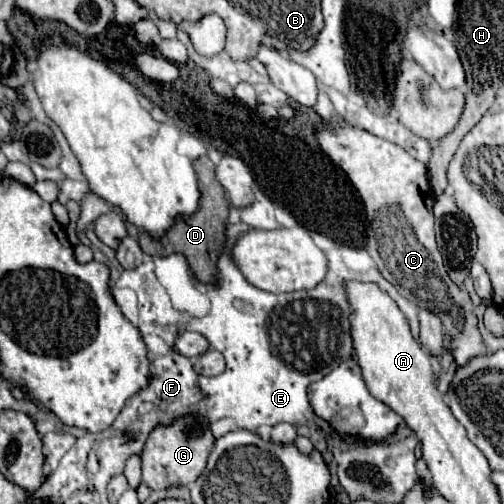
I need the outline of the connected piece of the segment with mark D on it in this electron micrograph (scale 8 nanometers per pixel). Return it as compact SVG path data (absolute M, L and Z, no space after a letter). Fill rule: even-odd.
M207 155L195 159L193 167L195 167L197 181L199 181L199 191L201 191L199 209L193 215L177 217L175 223L171 225L171 229L165 235L161 235L159 239L151 237L147 231L141 231L139 233L139 245L149 255L169 255L169 253L181 251L187 257L189 267L195 273L195 277L199 277L201 281L211 281L213 271L215 271L215 261L217 261L217 247L223 243L223 231L225 231L225 225L227 225L229 201L225 199L223 187L219 185L219 181L215 177L215 165ZM219 209L221 209L221 219L219 219Z

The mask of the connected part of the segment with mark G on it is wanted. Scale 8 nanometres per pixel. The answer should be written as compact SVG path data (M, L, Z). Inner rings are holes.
M175 417L173 423L163 425L159 423L147 437L147 443L141 453L143 463L143 481L149 489L165 489L171 485L189 485L203 473L207 465L207 457L215 445L215 437L209 429L207 421L201 417Z

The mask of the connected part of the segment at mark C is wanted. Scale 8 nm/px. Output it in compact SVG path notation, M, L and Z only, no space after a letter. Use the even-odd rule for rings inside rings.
M337 113L317 129L317 141L323 153L327 153L347 173L349 181L359 191L373 231L367 237L367 251L377 263L381 275L417 307L431 309L443 319L443 329L445 335L451 337L451 353L457 365L465 365L475 355L485 355L487 349L477 331L477 317L471 299L467 291L455 287L443 269L441 253L435 243L433 195L425 165L413 159L399 145L345 123Z

